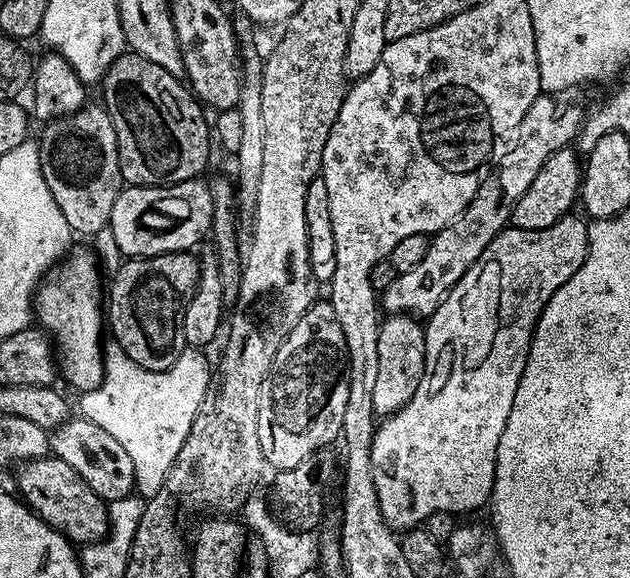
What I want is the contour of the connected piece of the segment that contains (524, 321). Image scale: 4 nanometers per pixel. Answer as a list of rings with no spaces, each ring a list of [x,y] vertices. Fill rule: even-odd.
[[[565,215],[548,229],[539,231],[507,226],[425,320],[424,377],[420,377],[420,385],[416,385],[416,393],[412,393],[410,400],[396,414],[377,424],[370,449],[372,481],[380,513],[395,532],[405,533],[425,524],[432,513],[474,511],[489,504],[500,433],[504,433],[508,413],[512,413],[512,401],[530,356],[534,326],[552,293],[556,293],[586,260],[588,223],[577,219],[576,215]]]

